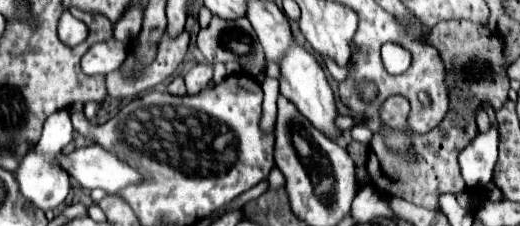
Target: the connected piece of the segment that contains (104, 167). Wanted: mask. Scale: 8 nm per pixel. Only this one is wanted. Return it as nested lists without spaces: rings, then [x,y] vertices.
[[[89,145],[89,147],[81,147],[71,151],[69,155],[59,153],[57,155],[57,163],[59,167],[63,167],[63,171],[67,171],[81,187],[85,189],[105,189],[109,195],[115,195],[117,191],[121,191],[123,187],[131,185],[131,183],[139,183],[141,181],[141,173],[135,171],[133,167],[129,167],[125,161],[121,161],[119,157],[115,157],[109,151],[103,151],[103,147],[99,145]]]

